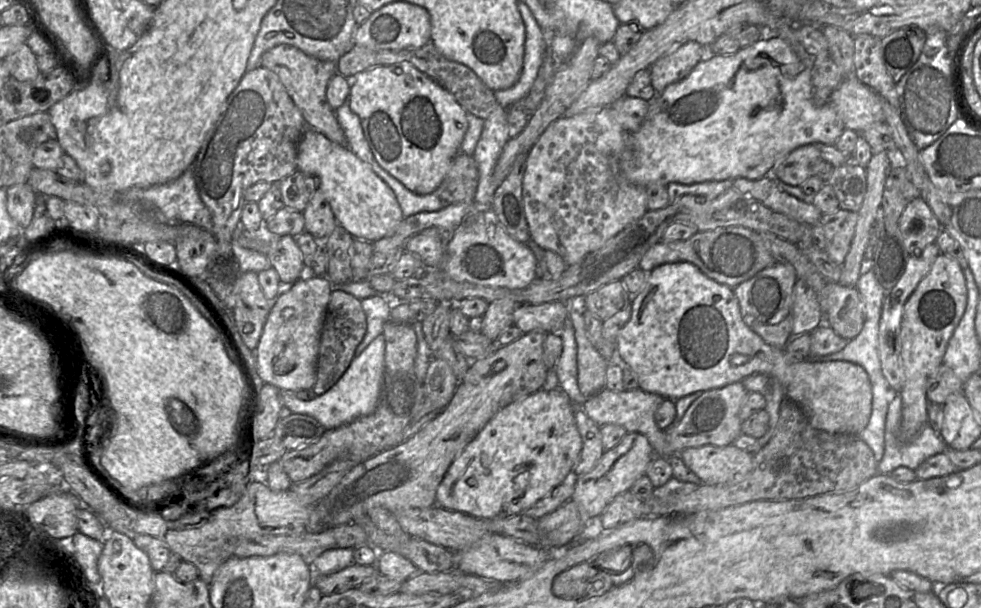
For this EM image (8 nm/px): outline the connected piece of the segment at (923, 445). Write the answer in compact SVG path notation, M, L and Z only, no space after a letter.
M898 394L892 395L885 423L885 451L878 463L877 474L890 474L898 467L916 470L928 458L944 453L947 445L928 424L910 444L900 444L897 430L902 417L902 404Z

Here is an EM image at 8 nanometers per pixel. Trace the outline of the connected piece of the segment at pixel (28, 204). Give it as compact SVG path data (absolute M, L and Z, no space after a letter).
M27 183L17 184L6 189L7 212L17 225L25 229L32 220L36 193Z

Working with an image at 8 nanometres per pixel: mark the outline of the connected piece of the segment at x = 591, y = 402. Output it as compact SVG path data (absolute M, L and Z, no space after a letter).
M604 387L601 391L588 398L582 408L585 413L600 427L607 424L616 424L624 427L627 432L643 434L659 457L671 457L671 447L667 442L666 433L655 422L655 412L665 398L659 394L649 393L640 388L614 392Z

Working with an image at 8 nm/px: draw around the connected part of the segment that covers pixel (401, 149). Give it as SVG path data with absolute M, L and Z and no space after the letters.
M401 62L392 65L374 66L354 76L349 91L349 107L359 117L363 133L369 147L378 162L390 175L399 180L410 191L425 195L437 190L448 173L454 158L461 152L461 145L468 127L467 111L457 102L455 97L439 83L422 73L409 62Z

